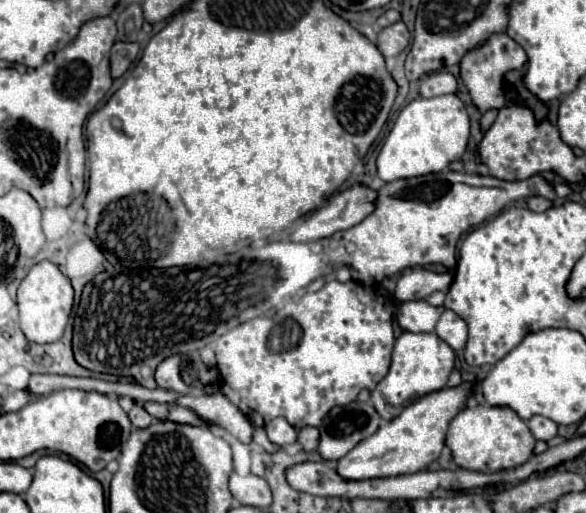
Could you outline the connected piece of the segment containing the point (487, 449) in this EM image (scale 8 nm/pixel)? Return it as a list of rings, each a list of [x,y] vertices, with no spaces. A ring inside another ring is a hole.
[[[477,405],[463,409],[449,425],[447,447],[451,449],[453,461],[469,471],[503,471],[525,463],[533,455],[535,437],[531,435],[527,423],[517,417],[515,411],[507,407]]]

